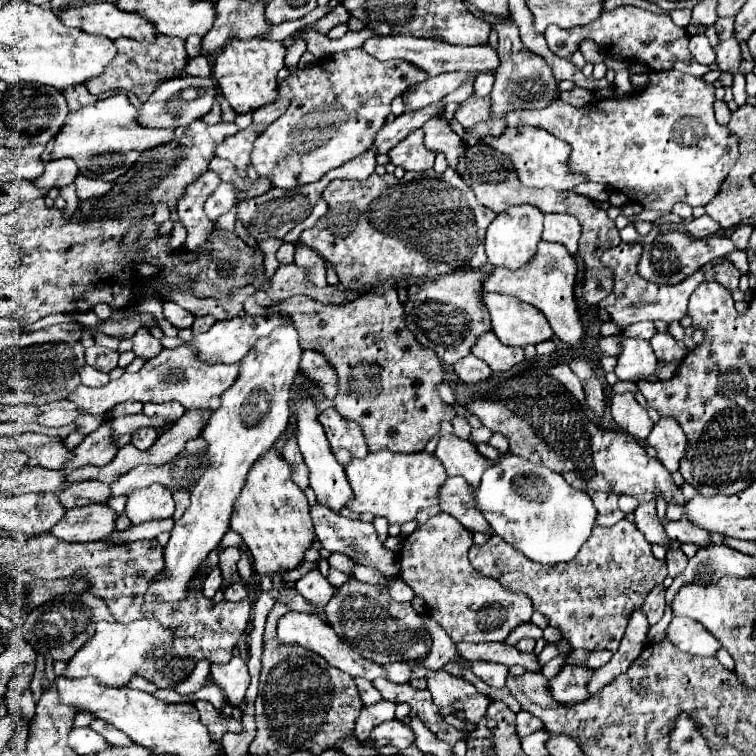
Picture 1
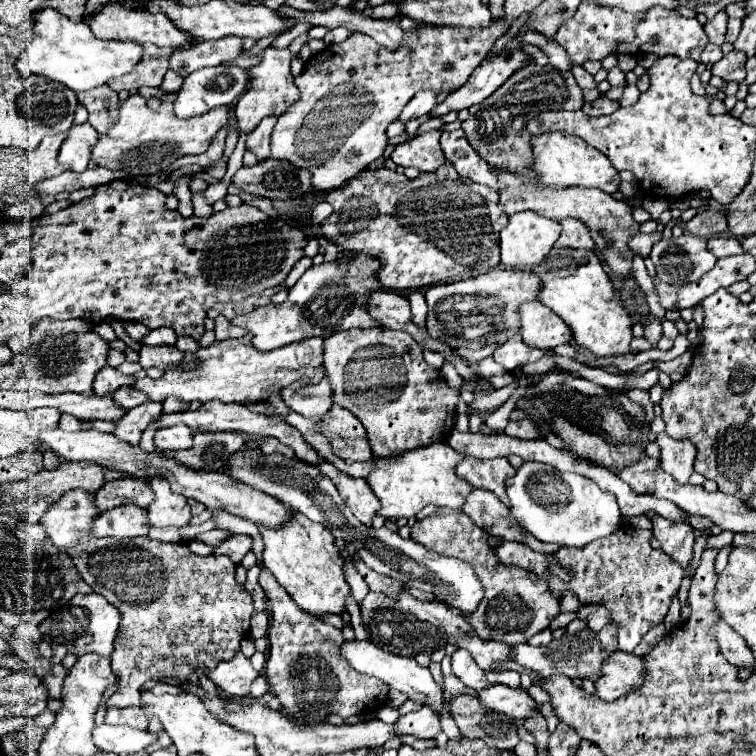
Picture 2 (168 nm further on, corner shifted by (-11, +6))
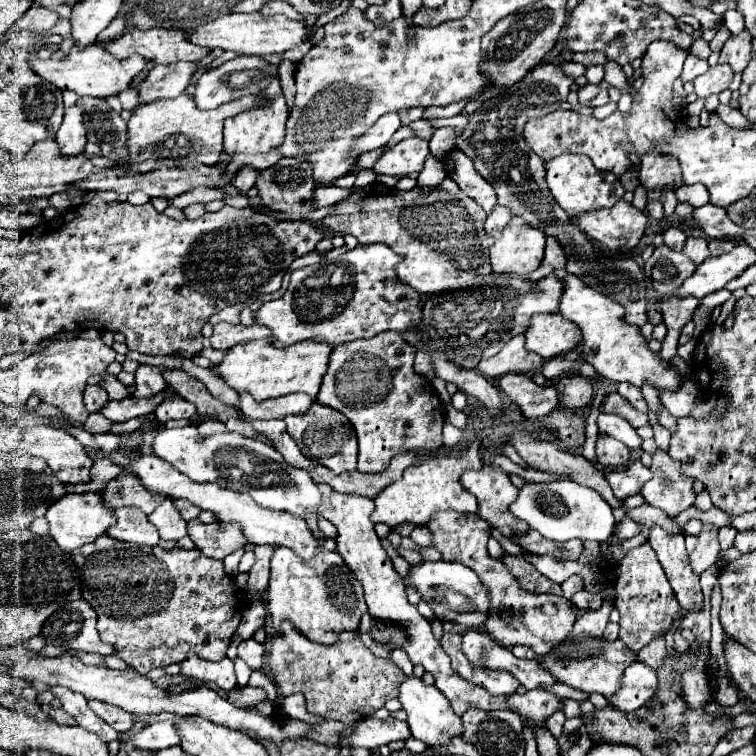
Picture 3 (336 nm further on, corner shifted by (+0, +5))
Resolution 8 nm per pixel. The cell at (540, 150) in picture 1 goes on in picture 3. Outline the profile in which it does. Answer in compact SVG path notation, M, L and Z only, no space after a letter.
M564 154L548 160L544 166L546 166L546 182L552 196L570 216L578 216L600 208L612 208L618 200L622 200L626 192L624 186L620 184L620 178L602 170L596 170L590 158L584 158L580 154Z

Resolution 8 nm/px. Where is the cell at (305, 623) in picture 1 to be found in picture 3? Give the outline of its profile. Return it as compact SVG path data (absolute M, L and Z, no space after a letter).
M406 676L402 686L400 686L400 702L402 708L408 714L408 726L412 730L412 736L422 740L428 746L438 746L438 744L448 744L452 738L464 734L464 726L460 716L454 714L448 698L440 694L434 686L424 686L422 678L416 676Z

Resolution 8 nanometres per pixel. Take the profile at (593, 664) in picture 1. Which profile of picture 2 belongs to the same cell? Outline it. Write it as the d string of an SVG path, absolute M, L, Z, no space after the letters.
M605 625L605 627L597 633L597 641L601 643L601 649L603 649L605 653L617 651L617 629L615 629L615 625Z

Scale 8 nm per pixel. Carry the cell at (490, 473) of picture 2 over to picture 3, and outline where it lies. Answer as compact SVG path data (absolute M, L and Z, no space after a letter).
M484 464L482 470L468 470L468 472L462 474L460 482L462 482L462 486L468 492L472 492L478 498L478 516L482 520L486 520L492 528L498 528L510 540L516 540L520 534L528 532L528 526L524 526L524 522L520 522L518 518L514 518L512 512L510 512L510 504L516 500L518 488L512 486L508 474L500 466L496 466L496 464L494 466Z

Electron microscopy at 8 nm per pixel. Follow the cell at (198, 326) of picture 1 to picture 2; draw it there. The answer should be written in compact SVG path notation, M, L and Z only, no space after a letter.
M219 315L219 317L215 317L215 337L219 339L219 341L223 341L223 339L227 339L227 337L243 337L245 333L241 331L241 329L235 329L233 325L229 325L229 321L223 317L223 315Z

